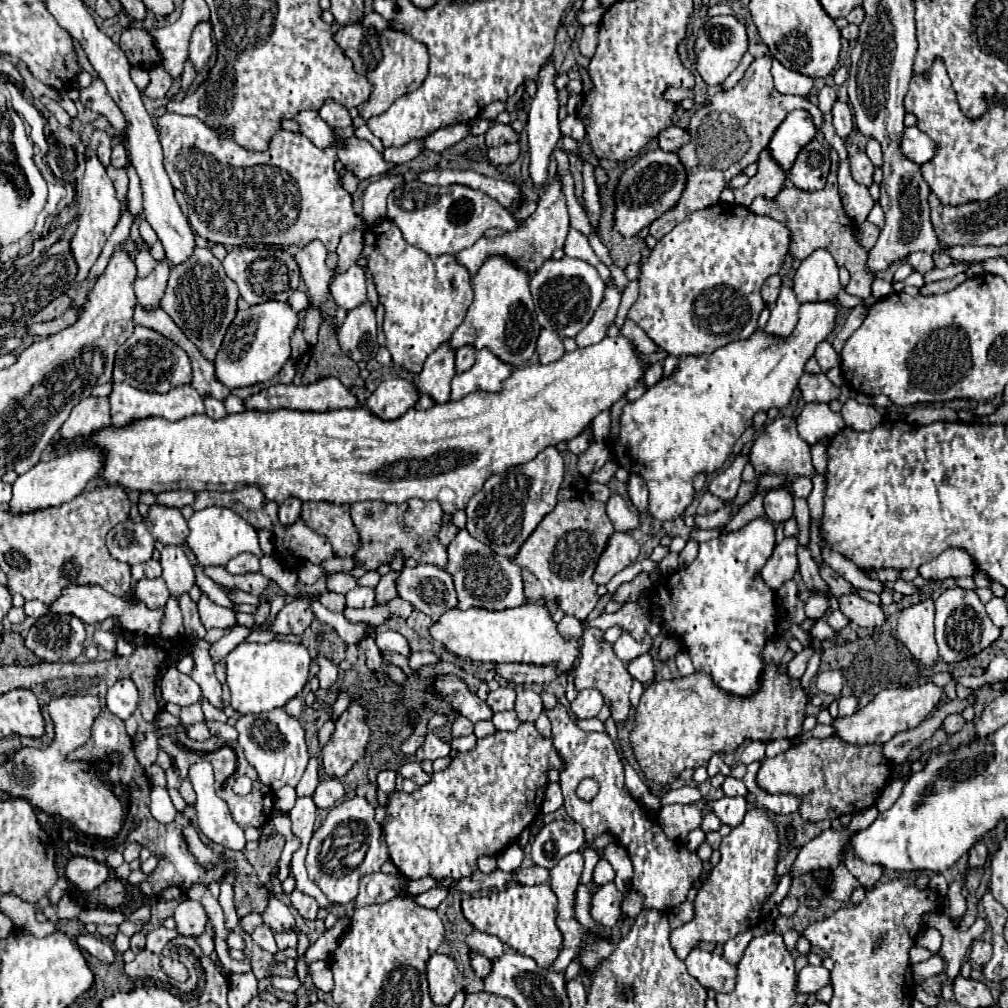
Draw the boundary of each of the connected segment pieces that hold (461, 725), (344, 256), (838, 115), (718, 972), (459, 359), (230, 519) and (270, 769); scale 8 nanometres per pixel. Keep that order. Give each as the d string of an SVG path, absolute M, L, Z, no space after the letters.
M458 716L454 722L452 722L452 738L462 738L462 736L470 736L472 734L472 722L464 716Z
M352 230L352 232L346 232L342 238L340 238L340 244L338 244L338 270L344 272L348 270L356 260L358 256L362 254L362 246L364 246L364 230Z
M836 100L834 108L832 108L832 124L834 124L836 134L838 134L840 138L846 138L846 136L850 134L854 122L852 122L852 112L850 112L850 108L848 108L846 102Z
M694 948L684 962L688 972L704 988L712 988L718 994L730 994L736 988L736 966L730 964L724 956Z
M468 344L468 346L460 348L460 350L456 352L456 372L460 374L460 372L470 370L472 364L474 364L474 360L476 360L476 348L474 348L474 346Z
M218 506L198 510L188 520L188 528L190 528L190 536L186 542L202 566L226 566L234 556L238 556L242 552L262 556L256 530L250 524L246 524L244 518L238 516L234 510L218 508Z
M276 708L270 712L242 716L236 722L236 730L240 734L238 742L244 748L248 762L256 768L262 784L270 784L272 788L282 788L286 784L300 782L310 756L304 742L304 728L296 718L288 716L282 708Z

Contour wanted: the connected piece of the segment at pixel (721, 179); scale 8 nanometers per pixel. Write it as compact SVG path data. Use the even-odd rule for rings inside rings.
M766 56L756 58L750 64L750 68L746 70L744 78L734 88L720 90L718 94L712 96L712 100L706 106L698 108L692 114L690 124L686 128L690 142L686 142L676 152L680 162L686 168L686 174L688 174L686 188L684 188L678 204L674 206L674 210L666 212L660 220L650 224L650 236L654 236L656 240L662 240L690 212L714 206L718 202L722 190L730 186L730 180L734 176L742 174L748 164L758 162L760 152L768 148L772 134L776 132L776 128L784 122L784 118L792 110L810 112L816 130L822 132L824 116L816 104L812 104L804 96L786 96L786 94L776 92L774 82L772 82L772 74L770 74L770 62L772 60ZM716 112L726 112L736 120L712 120L712 116L716 116Z

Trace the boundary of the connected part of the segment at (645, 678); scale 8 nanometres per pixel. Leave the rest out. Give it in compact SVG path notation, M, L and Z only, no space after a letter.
M650 652L638 656L636 660L632 660L628 664L628 672L640 680L642 684L650 684L654 680L654 674L656 674L656 668L654 668L654 656Z

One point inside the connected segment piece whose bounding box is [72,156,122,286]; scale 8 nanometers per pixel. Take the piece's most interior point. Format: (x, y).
(99, 210)

